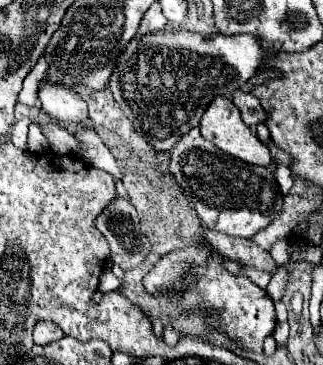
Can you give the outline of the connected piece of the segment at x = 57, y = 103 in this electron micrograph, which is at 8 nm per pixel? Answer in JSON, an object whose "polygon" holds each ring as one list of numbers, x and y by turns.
{"polygon":[[45,82,41,86,39,98,43,104,43,112,57,118,59,122,83,124,89,120,87,102,75,90]]}

